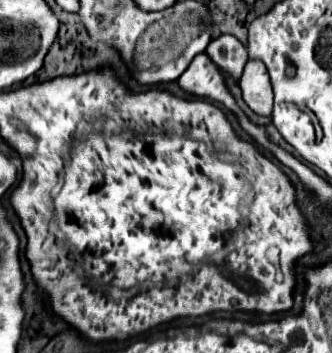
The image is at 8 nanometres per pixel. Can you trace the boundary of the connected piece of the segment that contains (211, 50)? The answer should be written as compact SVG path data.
M220 36L216 40L212 40L206 48L208 56L224 70L228 72L232 78L240 80L244 64L248 62L248 52L246 48L234 38L234 36Z

